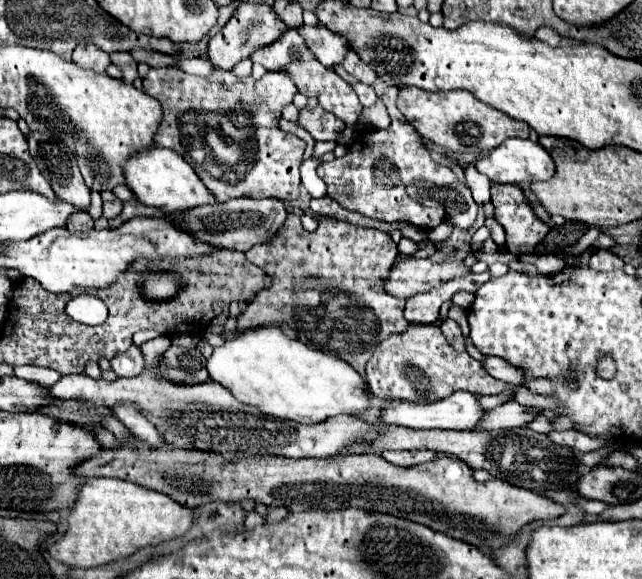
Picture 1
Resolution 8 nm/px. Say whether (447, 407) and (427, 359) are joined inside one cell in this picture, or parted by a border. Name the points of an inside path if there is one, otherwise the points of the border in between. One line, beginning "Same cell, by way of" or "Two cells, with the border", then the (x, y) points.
Two cells, with the border (384, 399), (428, 403), (441, 400), (452, 392), (460, 390), (473, 392), (476, 395)

